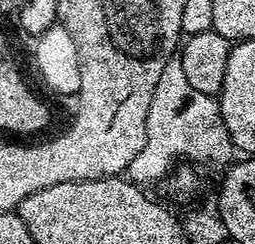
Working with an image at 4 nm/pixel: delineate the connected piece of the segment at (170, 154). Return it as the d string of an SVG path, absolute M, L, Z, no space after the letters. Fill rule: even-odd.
M171 57L157 79L157 88L153 88L153 100L149 100L145 148L141 148L137 156L133 156L126 168L130 181L148 184L147 182L155 182L158 178L166 179L172 173L173 167L184 160L192 163L226 163L232 157L230 154L233 154L231 137L225 128L218 101L210 94L197 92L197 88L189 84L189 79L181 69L179 57Z

